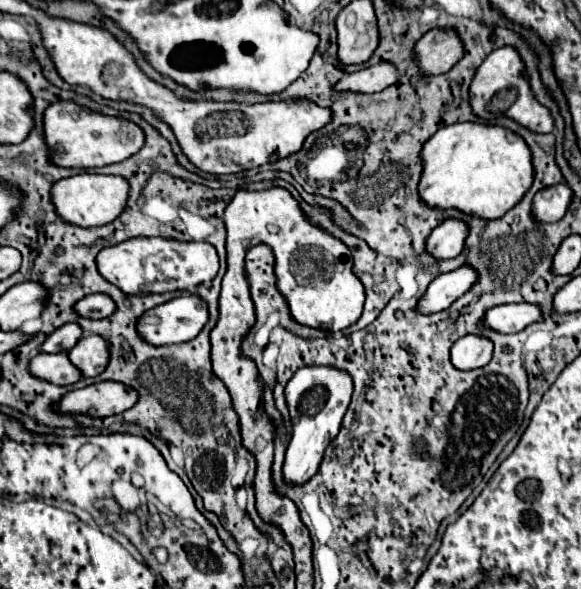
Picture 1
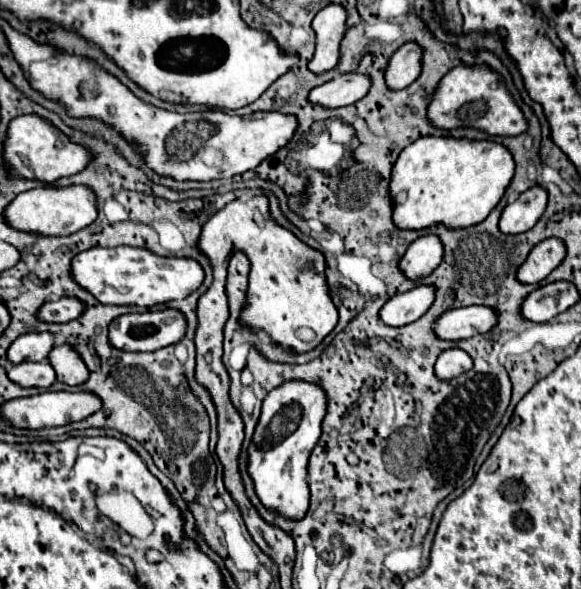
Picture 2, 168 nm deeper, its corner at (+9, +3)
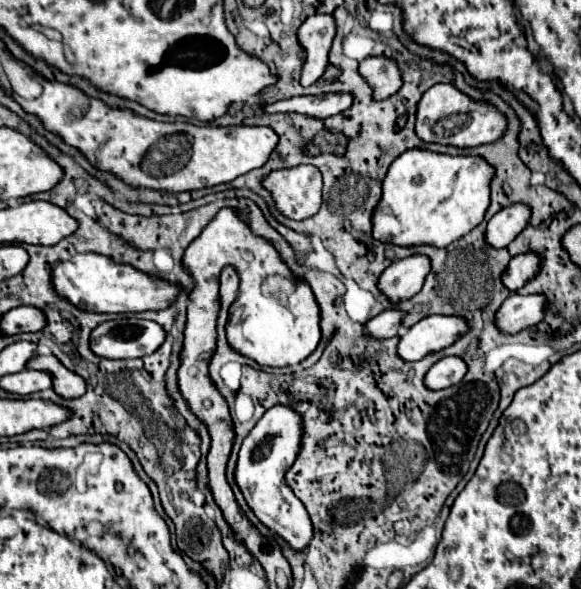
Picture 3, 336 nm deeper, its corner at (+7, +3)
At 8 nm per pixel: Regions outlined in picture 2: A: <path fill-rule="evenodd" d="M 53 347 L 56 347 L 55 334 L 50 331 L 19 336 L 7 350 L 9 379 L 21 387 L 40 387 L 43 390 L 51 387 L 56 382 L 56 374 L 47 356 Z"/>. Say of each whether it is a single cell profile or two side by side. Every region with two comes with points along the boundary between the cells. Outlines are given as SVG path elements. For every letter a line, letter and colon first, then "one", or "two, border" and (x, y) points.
A: two, border (46, 360), (23, 360), (21, 362), (9, 363)

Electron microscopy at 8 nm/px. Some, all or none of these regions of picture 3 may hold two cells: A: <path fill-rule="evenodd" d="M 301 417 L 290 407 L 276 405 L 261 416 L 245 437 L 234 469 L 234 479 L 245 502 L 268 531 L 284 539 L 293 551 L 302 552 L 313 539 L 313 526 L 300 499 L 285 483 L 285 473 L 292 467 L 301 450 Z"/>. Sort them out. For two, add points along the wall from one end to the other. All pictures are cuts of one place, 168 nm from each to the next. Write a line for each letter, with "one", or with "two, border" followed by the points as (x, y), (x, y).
A: one

